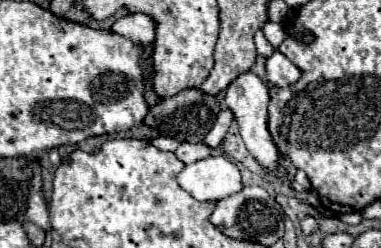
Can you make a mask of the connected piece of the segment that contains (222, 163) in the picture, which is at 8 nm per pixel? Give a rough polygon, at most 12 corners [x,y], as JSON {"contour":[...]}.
{"contour":[[224,155],[186,165],[178,185],[198,201],[242,189]]}

